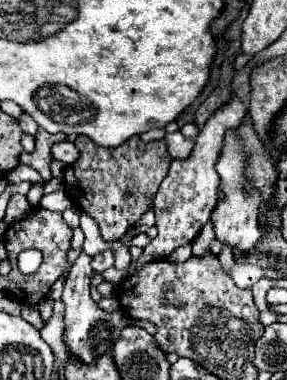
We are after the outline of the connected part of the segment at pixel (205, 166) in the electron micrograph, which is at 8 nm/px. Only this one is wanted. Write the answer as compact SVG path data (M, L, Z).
M234 98L230 104L226 104L222 110L218 110L206 122L204 130L196 138L196 148L194 148L192 156L186 158L186 160L174 160L168 176L164 178L164 182L160 184L160 188L156 192L154 214L156 214L158 236L144 248L144 252L138 260L130 262L128 268L118 270L118 268L112 266L112 268L102 272L102 280L110 282L110 284L120 284L124 278L138 272L144 264L170 256L172 250L176 250L178 246L190 244L198 236L200 228L208 222L210 212L216 204L216 190L218 190L218 184L220 184L220 176L218 176L214 164L218 160L218 152L220 152L220 146L222 146L222 140L224 140L224 132L228 128L236 128L242 122L244 116L246 116L244 102L240 98Z

